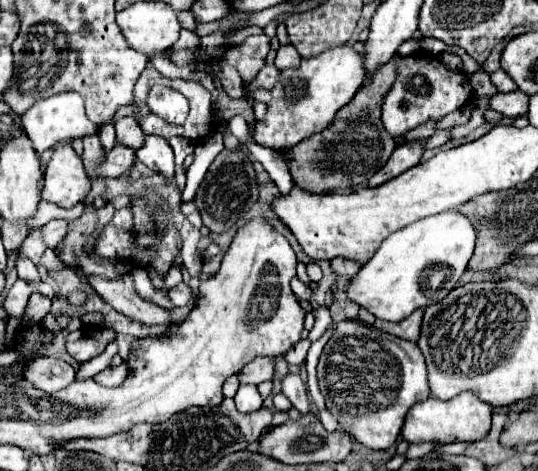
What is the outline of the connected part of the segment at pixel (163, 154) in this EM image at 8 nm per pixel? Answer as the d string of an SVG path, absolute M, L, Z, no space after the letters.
M145 135L143 147L137 151L137 159L151 169L157 169L167 181L173 179L173 149L169 141L159 135Z

